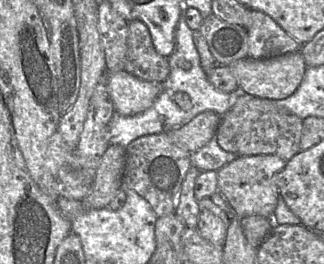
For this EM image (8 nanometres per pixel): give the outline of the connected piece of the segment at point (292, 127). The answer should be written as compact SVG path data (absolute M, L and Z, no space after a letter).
M238 93L232 107L222 116L216 133L217 143L238 156L276 155L285 161L301 151L303 119L277 107L274 100Z

